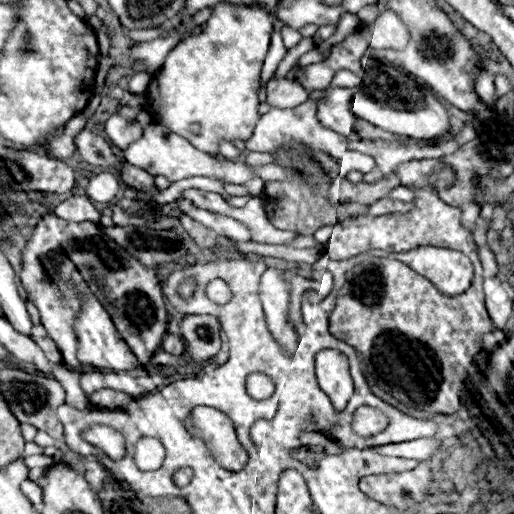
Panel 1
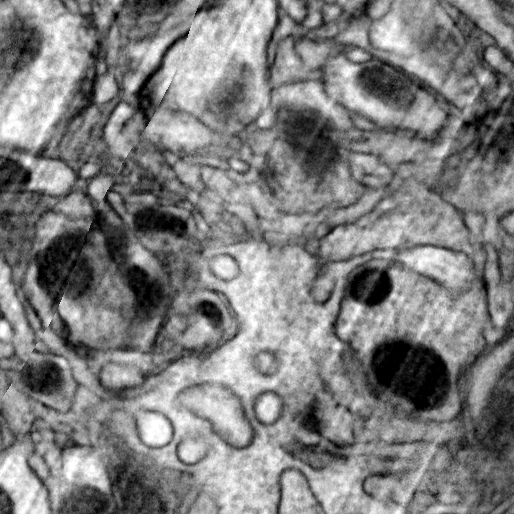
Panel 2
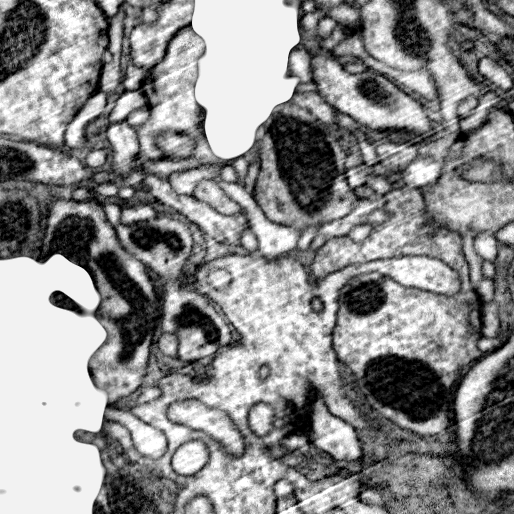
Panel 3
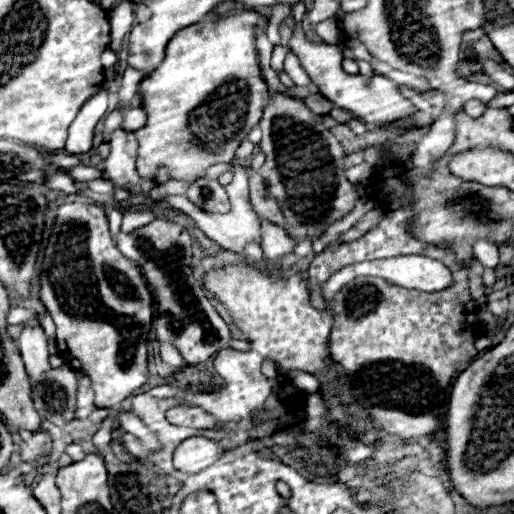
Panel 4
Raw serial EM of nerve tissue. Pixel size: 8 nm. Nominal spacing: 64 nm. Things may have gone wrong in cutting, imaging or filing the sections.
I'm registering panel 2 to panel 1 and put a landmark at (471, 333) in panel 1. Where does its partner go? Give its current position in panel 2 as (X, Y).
(474, 334)

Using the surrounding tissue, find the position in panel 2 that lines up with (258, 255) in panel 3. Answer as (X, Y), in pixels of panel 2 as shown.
(263, 243)

